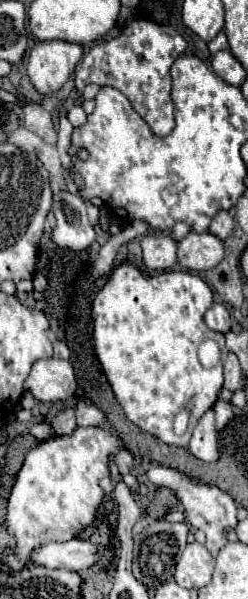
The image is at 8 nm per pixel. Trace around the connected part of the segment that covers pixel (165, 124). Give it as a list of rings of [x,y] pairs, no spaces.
[[[133,20],[125,30],[103,44],[95,44],[81,60],[81,68],[75,70],[75,86],[79,92],[91,82],[115,86],[121,90],[139,116],[159,136],[167,136],[173,126],[173,102],[171,102],[171,76],[169,68],[177,56],[187,48],[187,42],[173,26],[163,26],[153,20]]]

